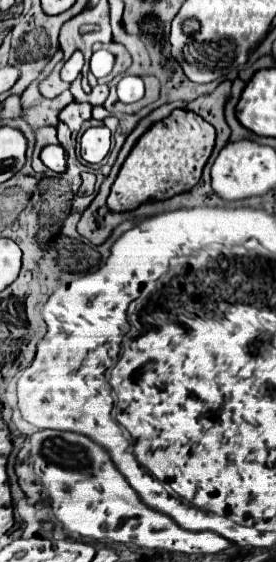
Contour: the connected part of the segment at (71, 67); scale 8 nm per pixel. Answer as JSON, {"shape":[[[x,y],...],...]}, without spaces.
{"shape":[[[75,51],[75,53],[63,63],[63,67],[61,67],[61,79],[63,79],[63,81],[69,81],[69,83],[75,81],[75,77],[81,73],[83,65],[85,65],[83,53],[81,53],[81,51]]]}

